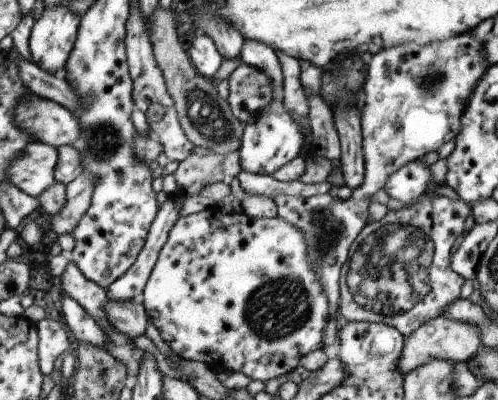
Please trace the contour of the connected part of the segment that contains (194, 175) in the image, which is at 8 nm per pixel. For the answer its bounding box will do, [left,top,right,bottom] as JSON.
[173,150,242,197]

